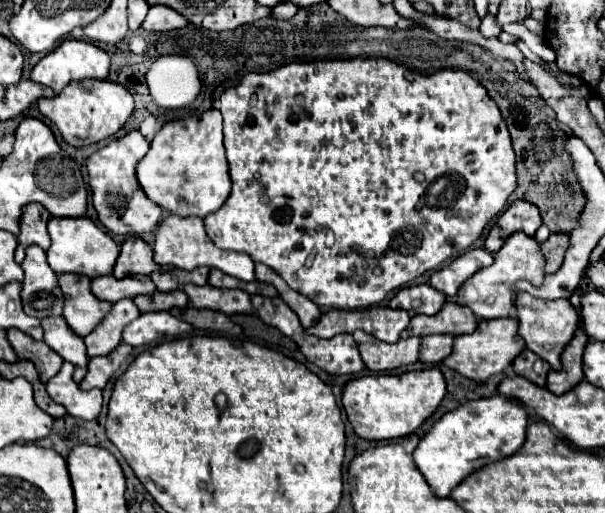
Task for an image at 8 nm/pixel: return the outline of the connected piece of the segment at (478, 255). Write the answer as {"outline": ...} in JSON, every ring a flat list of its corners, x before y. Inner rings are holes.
{"outline":[[472,249,472,251,456,257,446,267,434,271,430,277,430,285,434,289,438,289,440,293,444,293,446,297,454,297,456,291,460,289,460,285,468,277,472,277,478,269,492,265,492,261,494,259,486,249]]}

